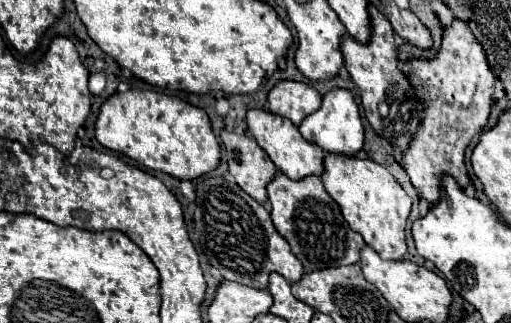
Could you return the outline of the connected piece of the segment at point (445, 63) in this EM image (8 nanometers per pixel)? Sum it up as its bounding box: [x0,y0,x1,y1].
[403,18,495,204]

